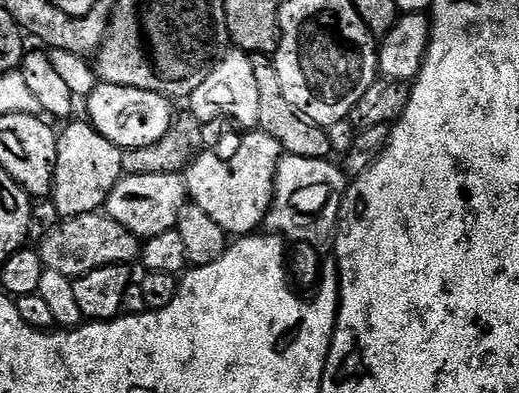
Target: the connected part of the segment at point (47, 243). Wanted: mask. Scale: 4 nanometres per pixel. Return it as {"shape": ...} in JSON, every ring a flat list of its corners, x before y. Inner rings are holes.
{"shape":[[103,211,60,220,54,229,46,230,43,239,37,245,37,256,43,268,52,269,72,279,83,277,89,271,97,271,106,265,127,265,141,253,140,238,121,227,121,223]]}

